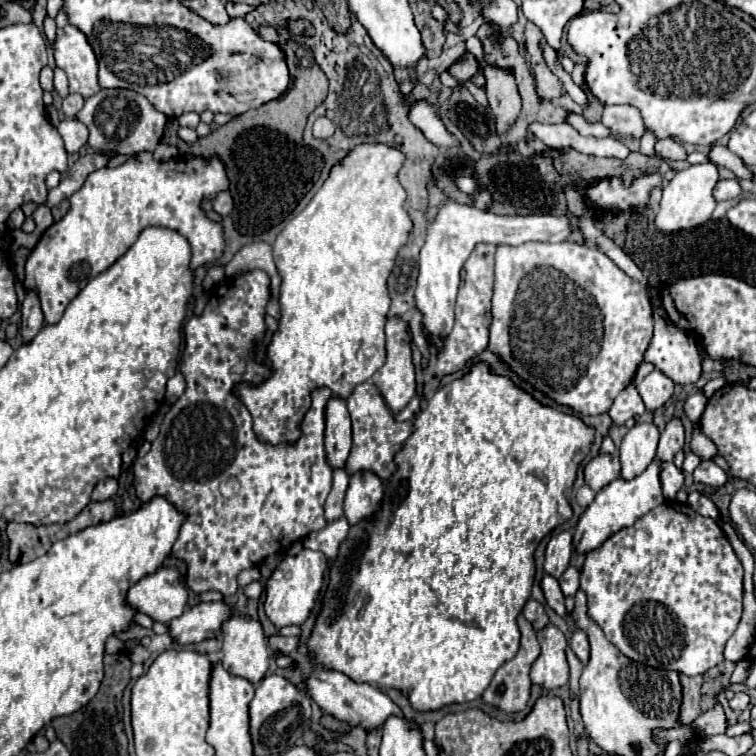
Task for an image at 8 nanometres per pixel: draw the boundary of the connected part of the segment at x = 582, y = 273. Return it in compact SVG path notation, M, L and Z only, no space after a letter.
M528 242L520 246L498 246L496 248L496 282L494 282L494 296L492 296L492 326L490 326L490 350L500 354L504 362L510 364L510 368L530 382L536 390L544 392L558 404L566 404L574 408L576 412L584 416L596 416L606 412L614 398L632 382L638 364L644 360L644 352L650 346L652 340L652 304L646 296L646 290L642 288L640 282L632 280L626 272L622 272L604 252L590 248L586 244L576 244L576 242L560 242L560 244L546 244L546 242Z

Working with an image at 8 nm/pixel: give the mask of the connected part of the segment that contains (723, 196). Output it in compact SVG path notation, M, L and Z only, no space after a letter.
M736 178L734 180L720 180L714 188L714 198L716 200L730 200L730 198L740 196L740 192L742 192L742 188Z

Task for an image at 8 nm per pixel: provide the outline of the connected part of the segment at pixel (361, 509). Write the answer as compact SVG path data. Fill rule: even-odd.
M358 472L358 476L350 476L350 488L344 500L344 516L354 526L362 520L370 520L382 502L384 486L378 476L370 472Z

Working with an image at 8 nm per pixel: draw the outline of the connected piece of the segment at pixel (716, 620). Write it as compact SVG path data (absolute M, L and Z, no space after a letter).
M664 502L664 504L656 506L654 510L650 510L642 518L638 518L634 522L634 526L618 530L616 534L606 538L600 548L590 550L586 554L586 562L584 562L584 568L582 568L580 588L588 596L588 614L590 614L590 618L604 630L606 638L624 656L628 656L628 658L632 658L636 662L642 662L646 666L652 666L652 668L676 670L676 672L686 674L686 676L704 674L706 670L710 670L712 666L716 666L716 664L720 664L724 660L724 646L726 646L728 638L732 636L732 632L736 630L736 626L740 622L740 616L742 616L742 564L740 564L738 556L734 554L726 534L720 530L716 520L700 516L698 512L692 512L686 504L678 504L678 502Z

